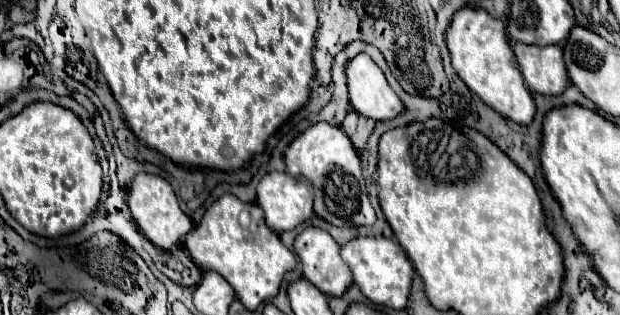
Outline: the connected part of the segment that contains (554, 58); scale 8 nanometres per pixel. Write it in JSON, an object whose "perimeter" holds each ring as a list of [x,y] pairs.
{"perimeter":[[[513,45],[523,79],[531,93],[561,95],[569,83],[567,67],[563,61],[563,49],[559,45],[547,45],[543,49],[535,45]]]}

